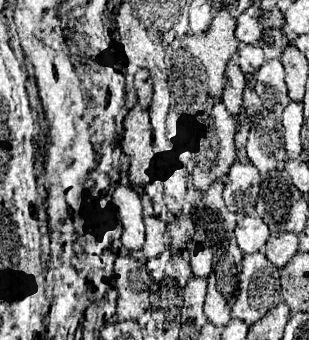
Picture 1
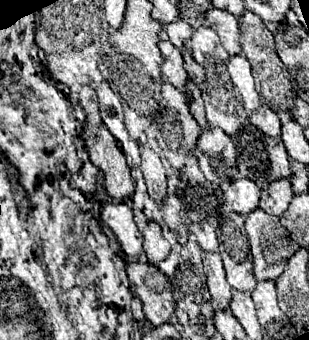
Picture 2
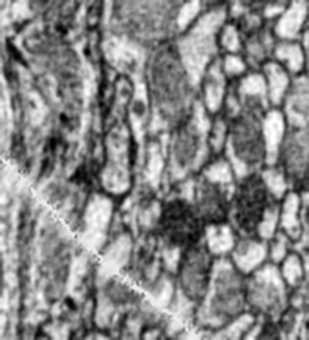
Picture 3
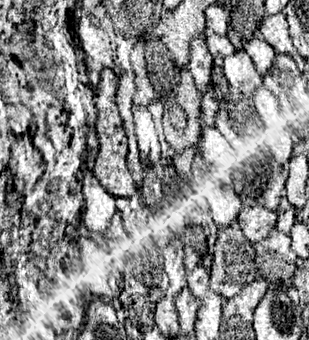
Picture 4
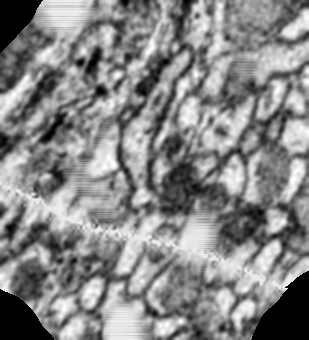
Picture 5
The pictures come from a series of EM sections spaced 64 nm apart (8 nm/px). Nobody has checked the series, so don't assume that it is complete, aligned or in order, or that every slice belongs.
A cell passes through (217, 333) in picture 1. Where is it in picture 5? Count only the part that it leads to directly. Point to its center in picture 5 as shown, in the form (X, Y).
(115, 298)

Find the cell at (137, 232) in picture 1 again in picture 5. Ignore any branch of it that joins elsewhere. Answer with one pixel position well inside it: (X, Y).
(104, 162)

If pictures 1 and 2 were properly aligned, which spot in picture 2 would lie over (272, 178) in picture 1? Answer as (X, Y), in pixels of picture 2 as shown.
(245, 140)

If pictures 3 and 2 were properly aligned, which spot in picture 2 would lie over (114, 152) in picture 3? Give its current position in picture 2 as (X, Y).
(106, 160)

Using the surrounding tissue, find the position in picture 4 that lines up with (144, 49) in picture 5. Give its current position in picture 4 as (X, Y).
(65, 92)

